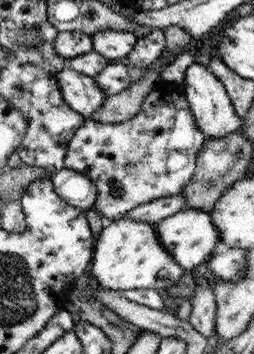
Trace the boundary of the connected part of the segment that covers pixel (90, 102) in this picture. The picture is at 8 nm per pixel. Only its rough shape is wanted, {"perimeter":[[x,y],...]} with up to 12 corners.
{"perimeter":[[68,65],[56,77],[65,101],[92,118],[106,93],[94,77]]}

